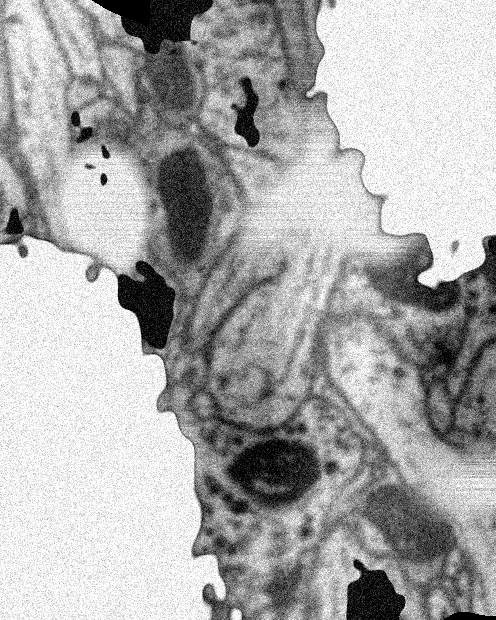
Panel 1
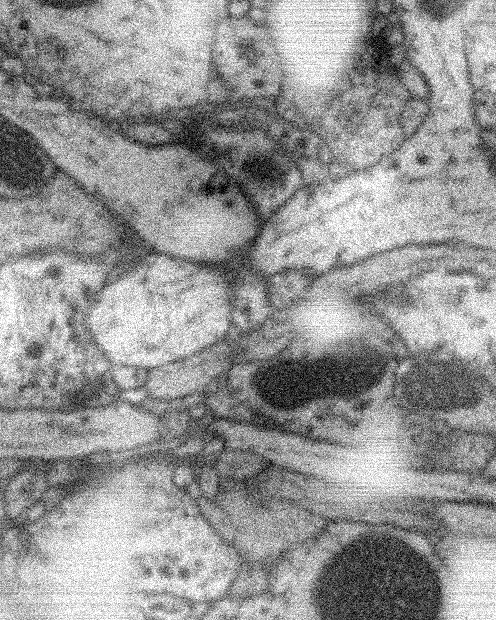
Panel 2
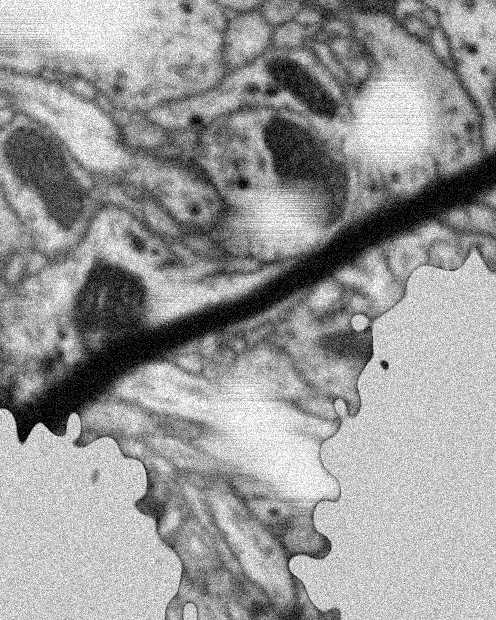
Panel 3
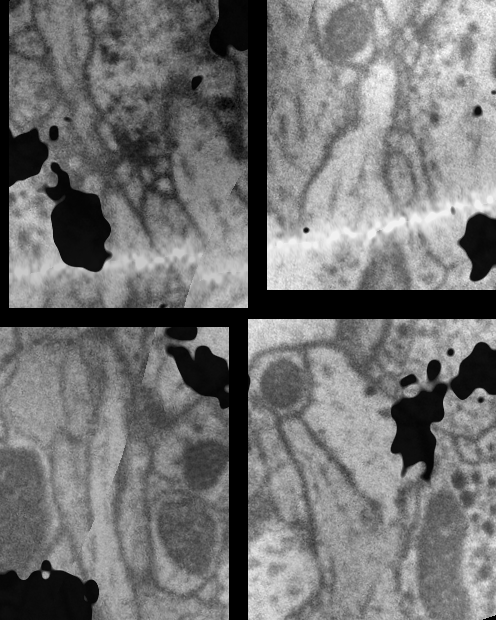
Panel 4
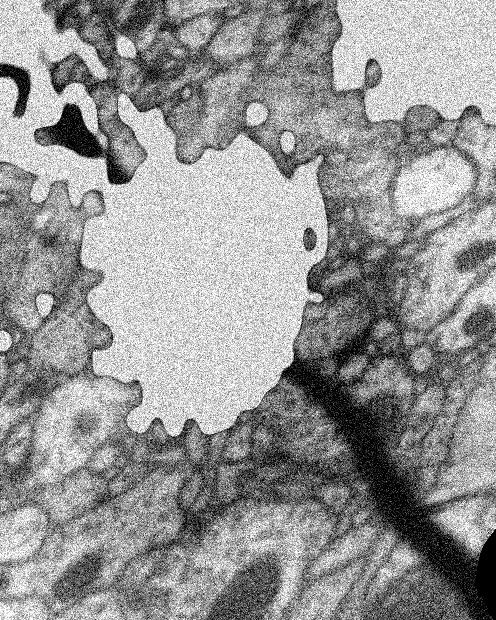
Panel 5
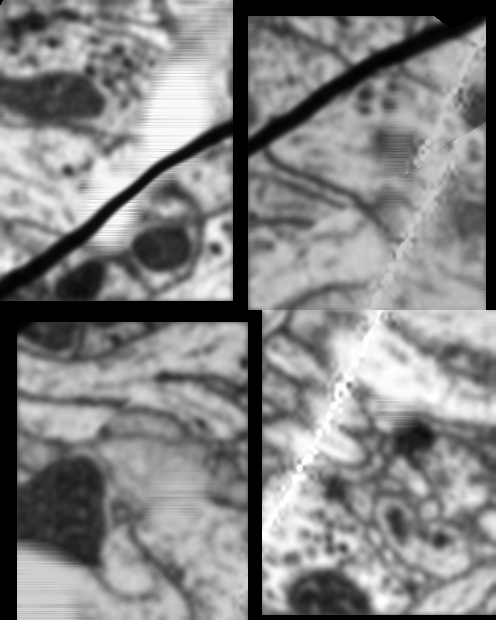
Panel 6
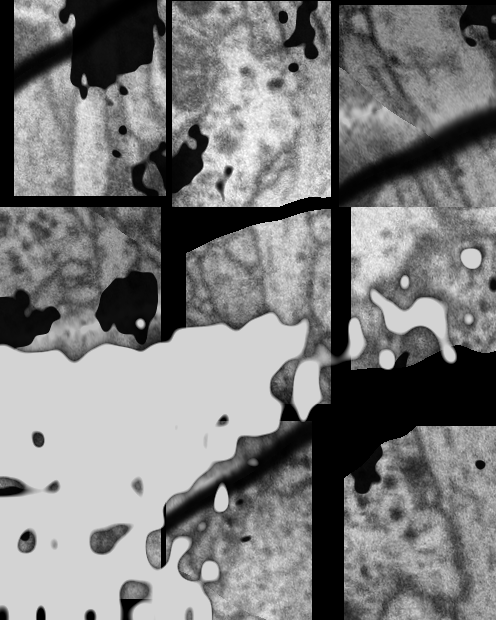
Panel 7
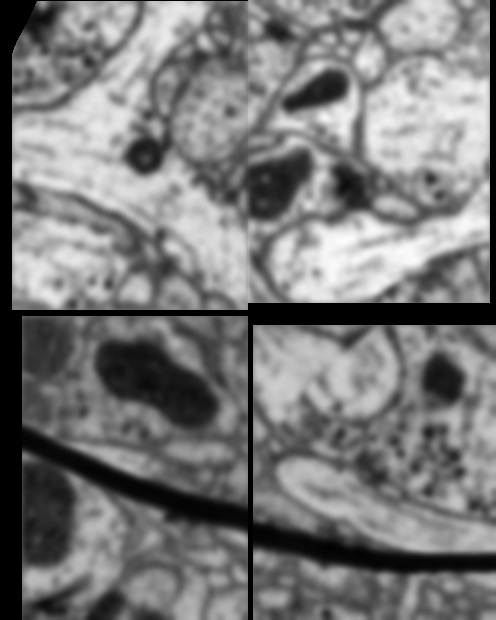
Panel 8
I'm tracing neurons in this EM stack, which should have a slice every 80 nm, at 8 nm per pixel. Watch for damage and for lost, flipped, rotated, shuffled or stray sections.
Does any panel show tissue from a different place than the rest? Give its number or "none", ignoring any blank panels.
5

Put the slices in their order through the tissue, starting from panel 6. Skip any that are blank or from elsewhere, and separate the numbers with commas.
6, 4, 7, 2, 8, 1, 3

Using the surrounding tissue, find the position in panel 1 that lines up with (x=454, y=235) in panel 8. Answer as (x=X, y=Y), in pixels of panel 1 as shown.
(x=395, y=447)

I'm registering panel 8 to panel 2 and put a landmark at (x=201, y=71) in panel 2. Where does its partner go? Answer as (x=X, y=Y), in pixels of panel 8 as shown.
(x=358, y=126)

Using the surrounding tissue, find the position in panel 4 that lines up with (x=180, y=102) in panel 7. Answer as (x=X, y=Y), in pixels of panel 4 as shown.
(x=193, y=575)

